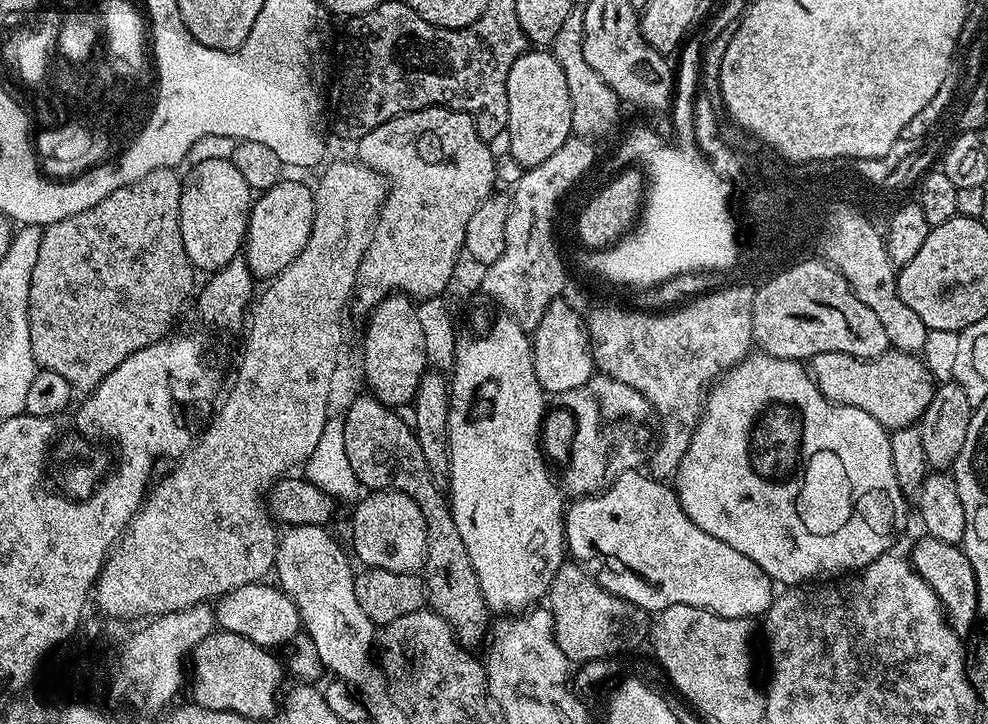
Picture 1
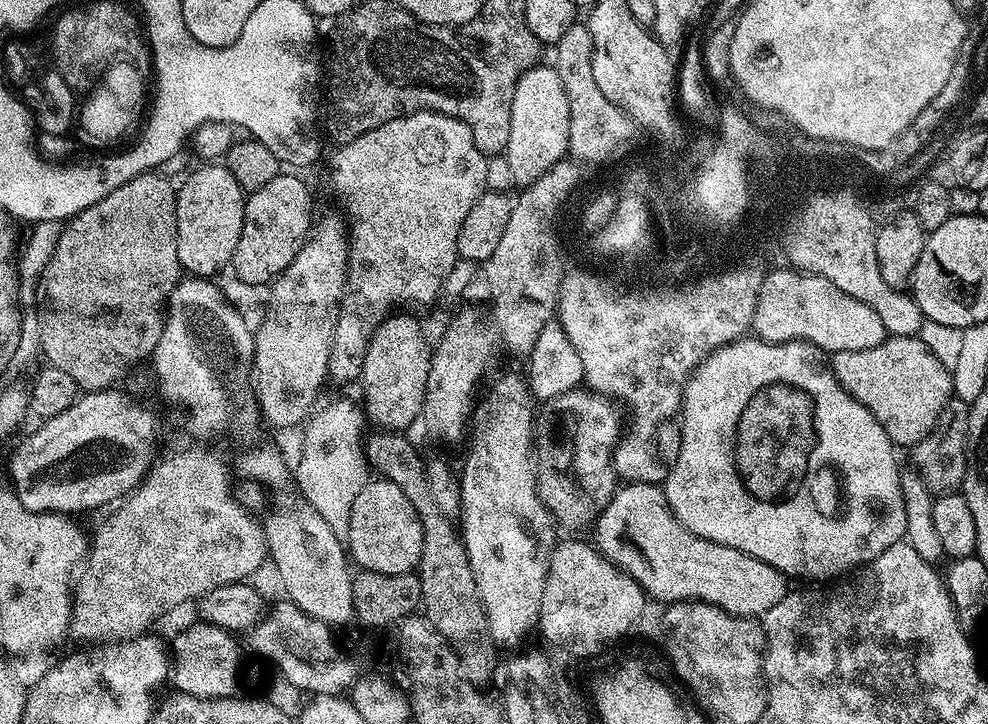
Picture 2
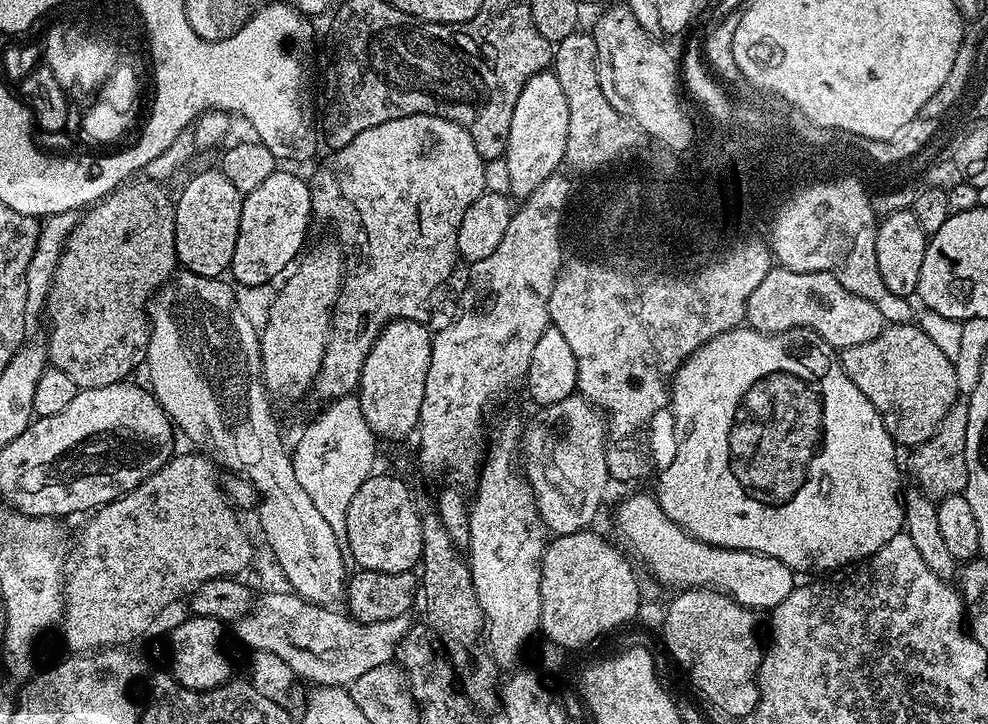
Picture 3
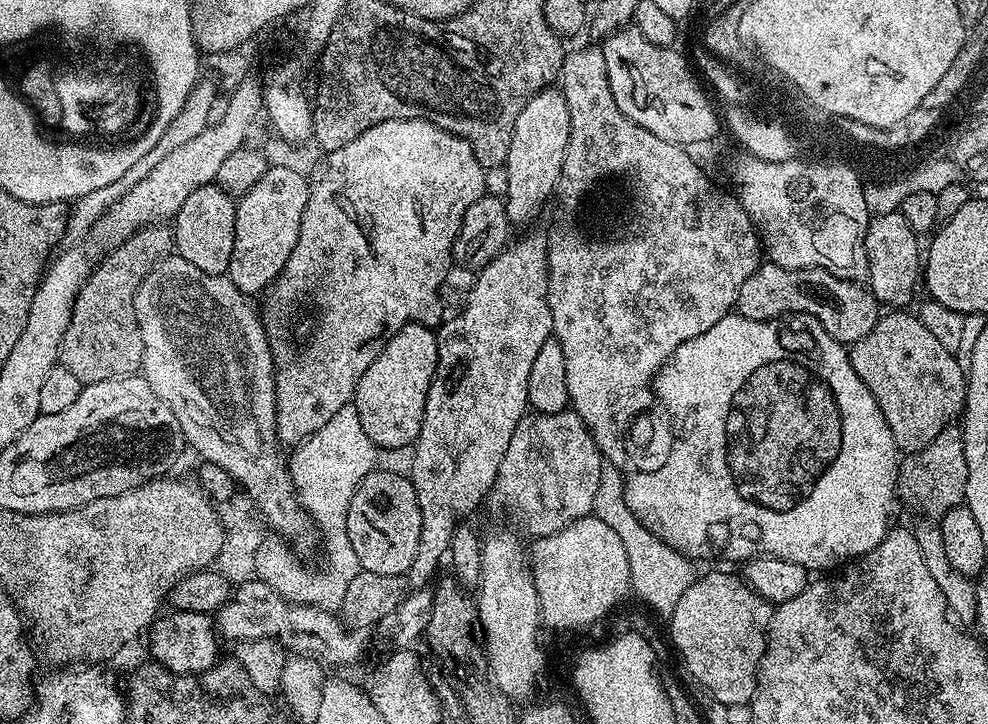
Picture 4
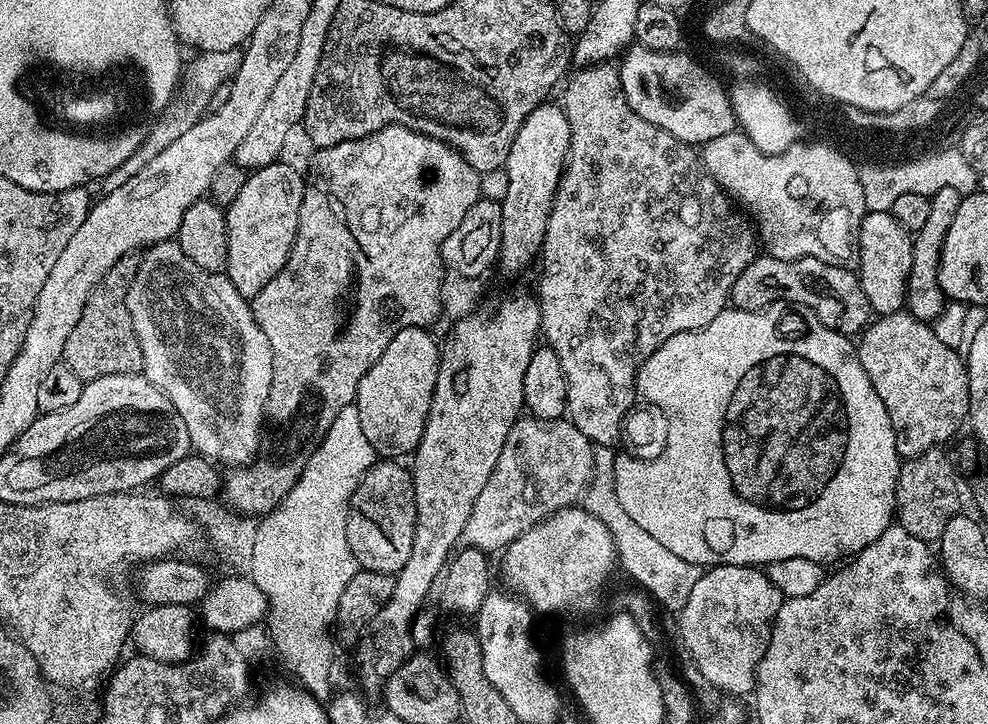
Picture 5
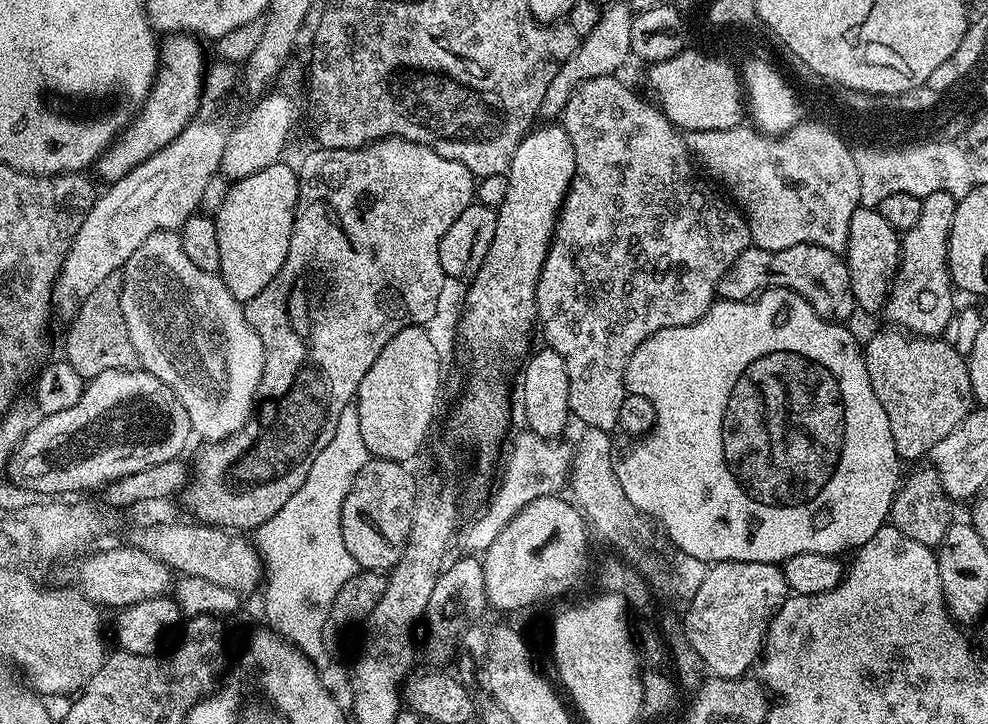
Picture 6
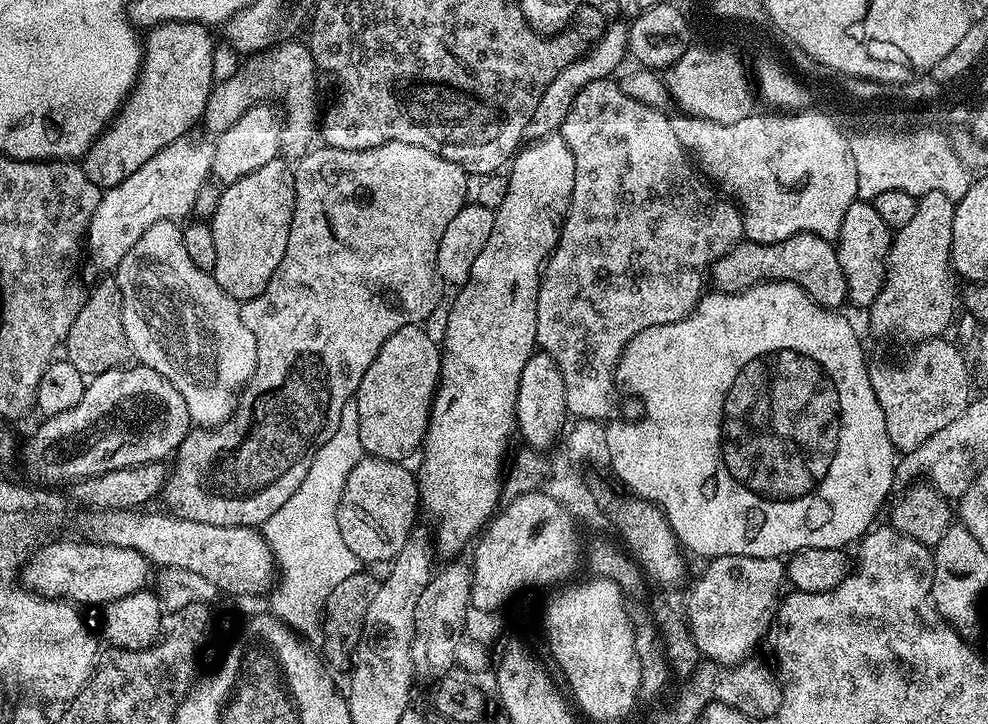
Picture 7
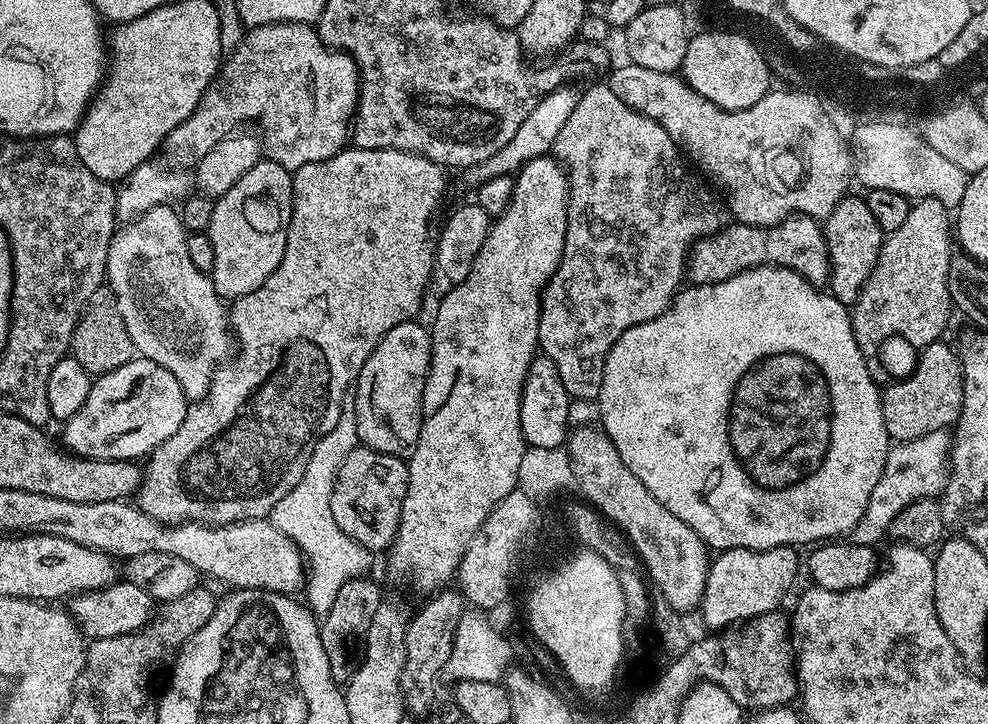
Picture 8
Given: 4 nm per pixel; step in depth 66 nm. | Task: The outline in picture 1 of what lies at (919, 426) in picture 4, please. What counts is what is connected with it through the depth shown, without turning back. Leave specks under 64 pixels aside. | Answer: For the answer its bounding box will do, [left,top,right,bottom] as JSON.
[810,350,937,428]

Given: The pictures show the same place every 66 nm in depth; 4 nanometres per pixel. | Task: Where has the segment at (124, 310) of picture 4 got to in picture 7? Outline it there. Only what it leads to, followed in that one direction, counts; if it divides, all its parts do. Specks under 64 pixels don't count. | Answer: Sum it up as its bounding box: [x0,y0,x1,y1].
[62,279,130,378]

